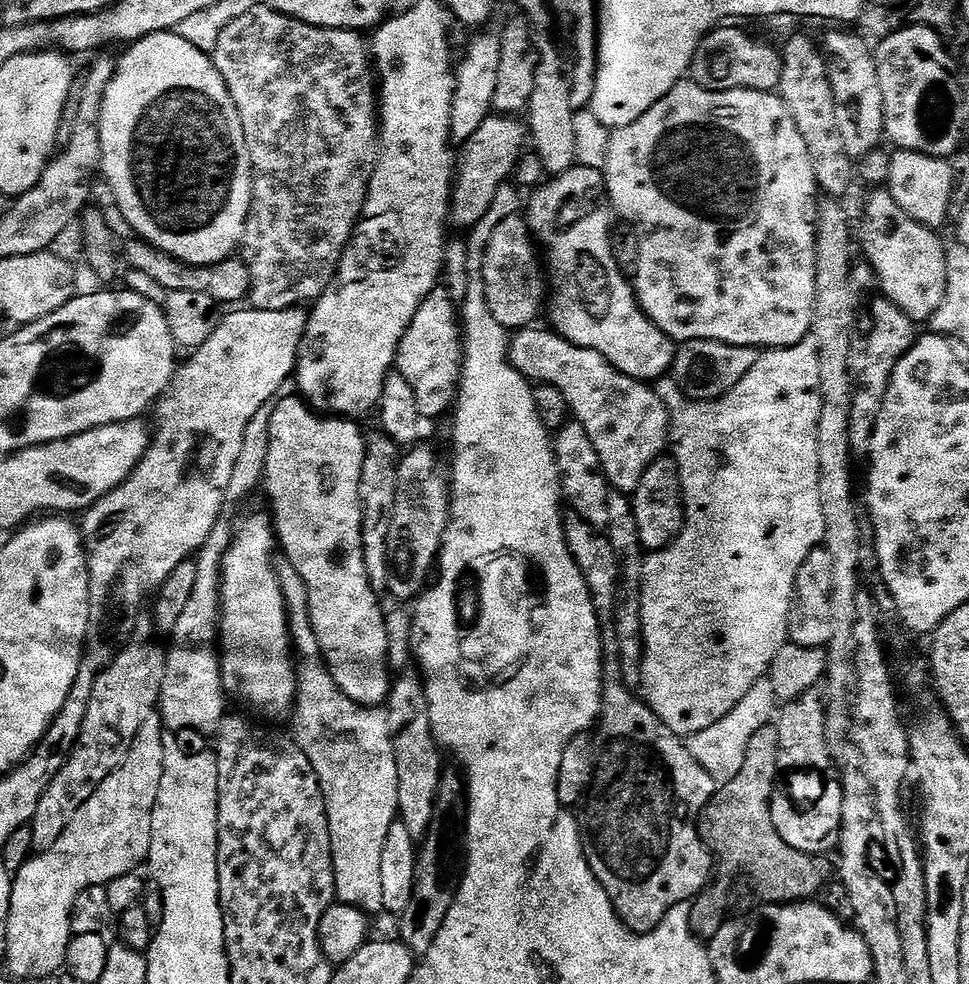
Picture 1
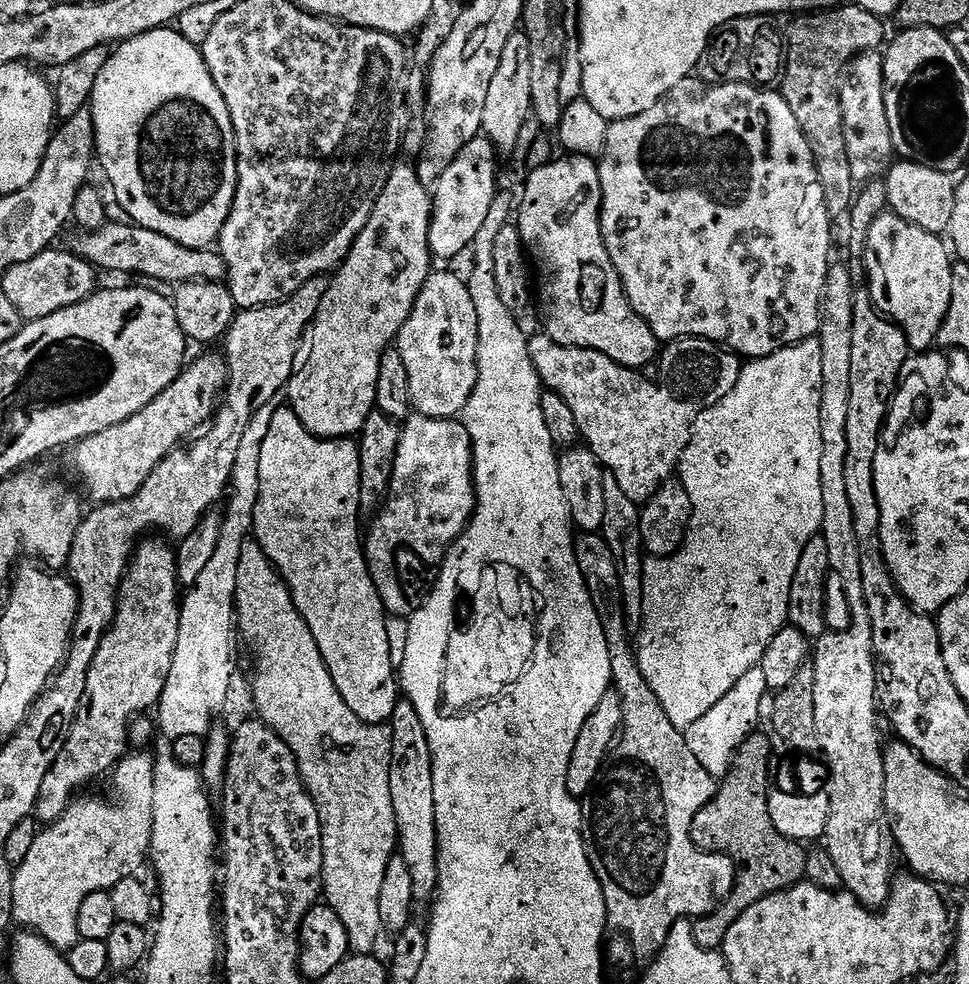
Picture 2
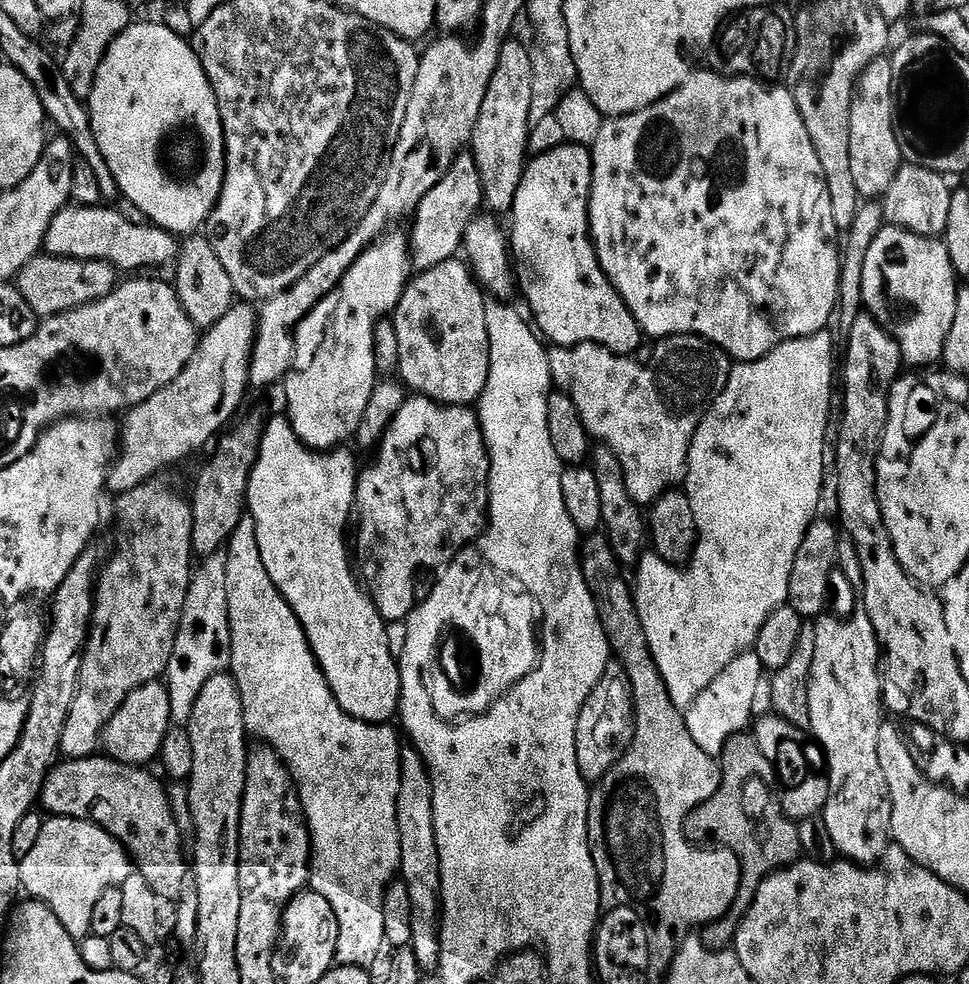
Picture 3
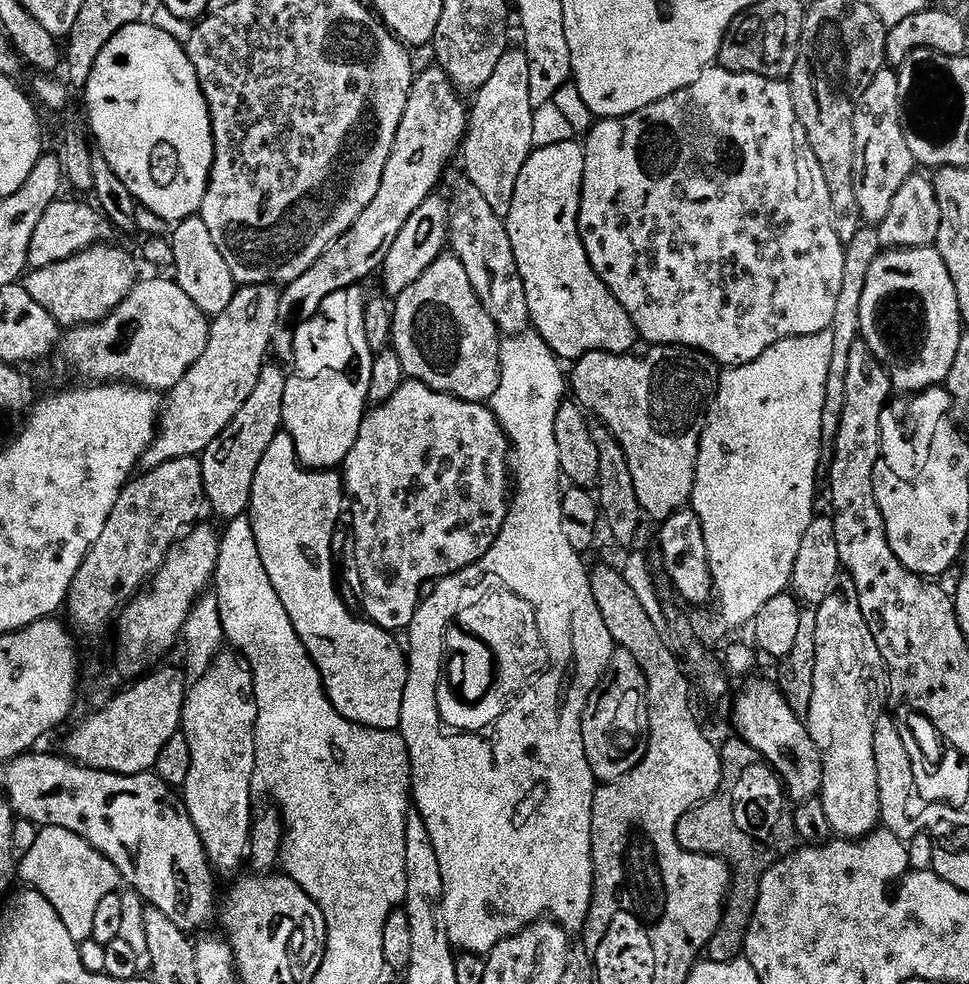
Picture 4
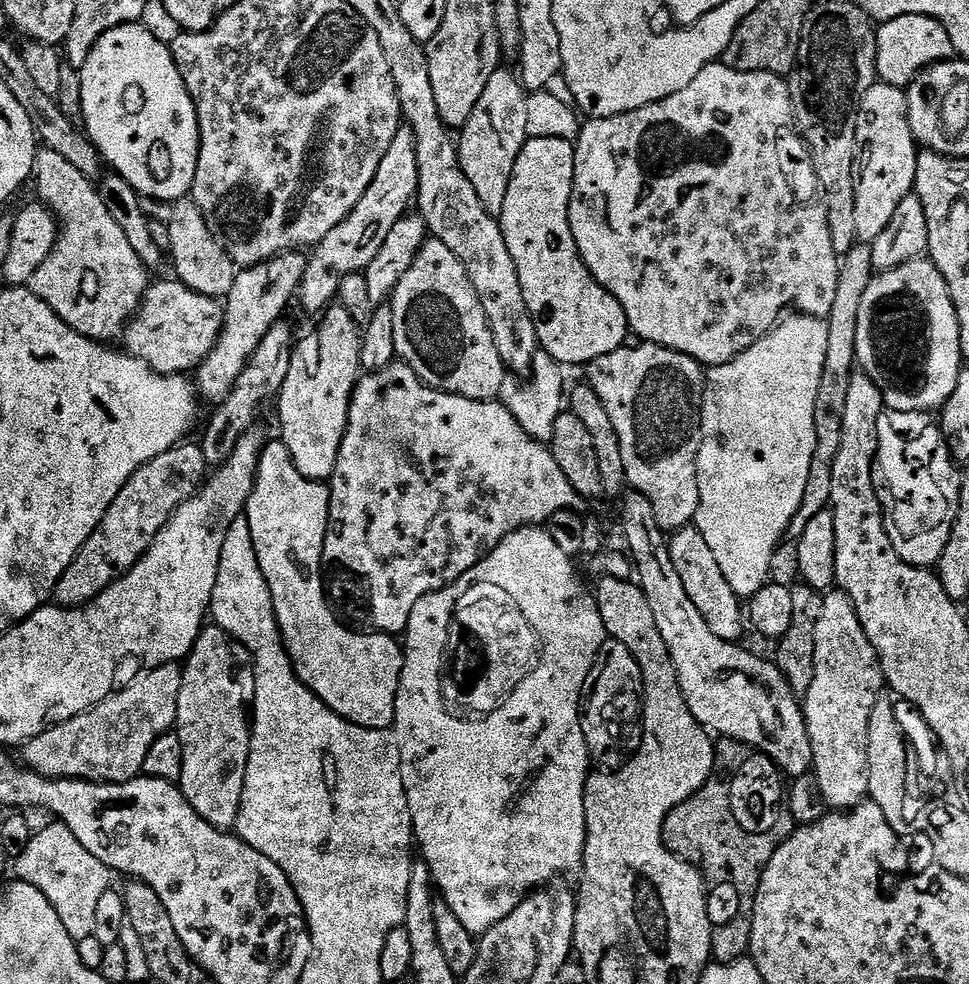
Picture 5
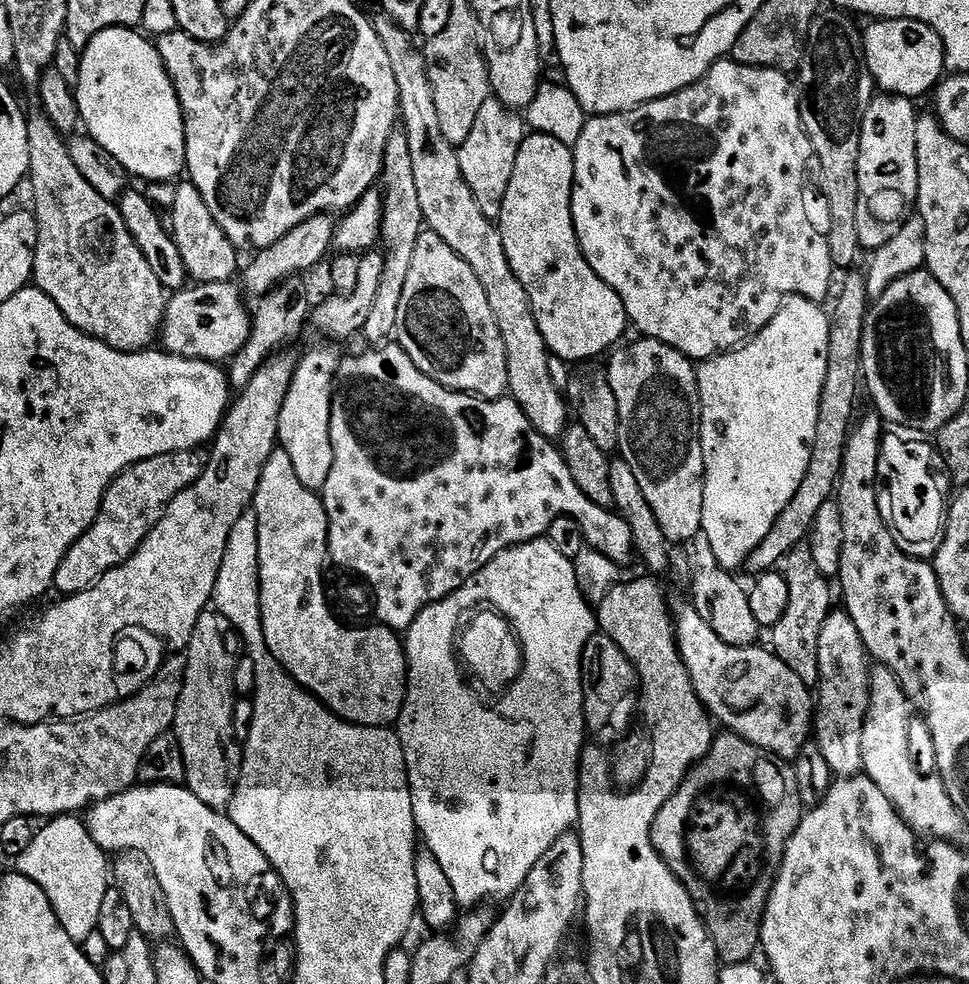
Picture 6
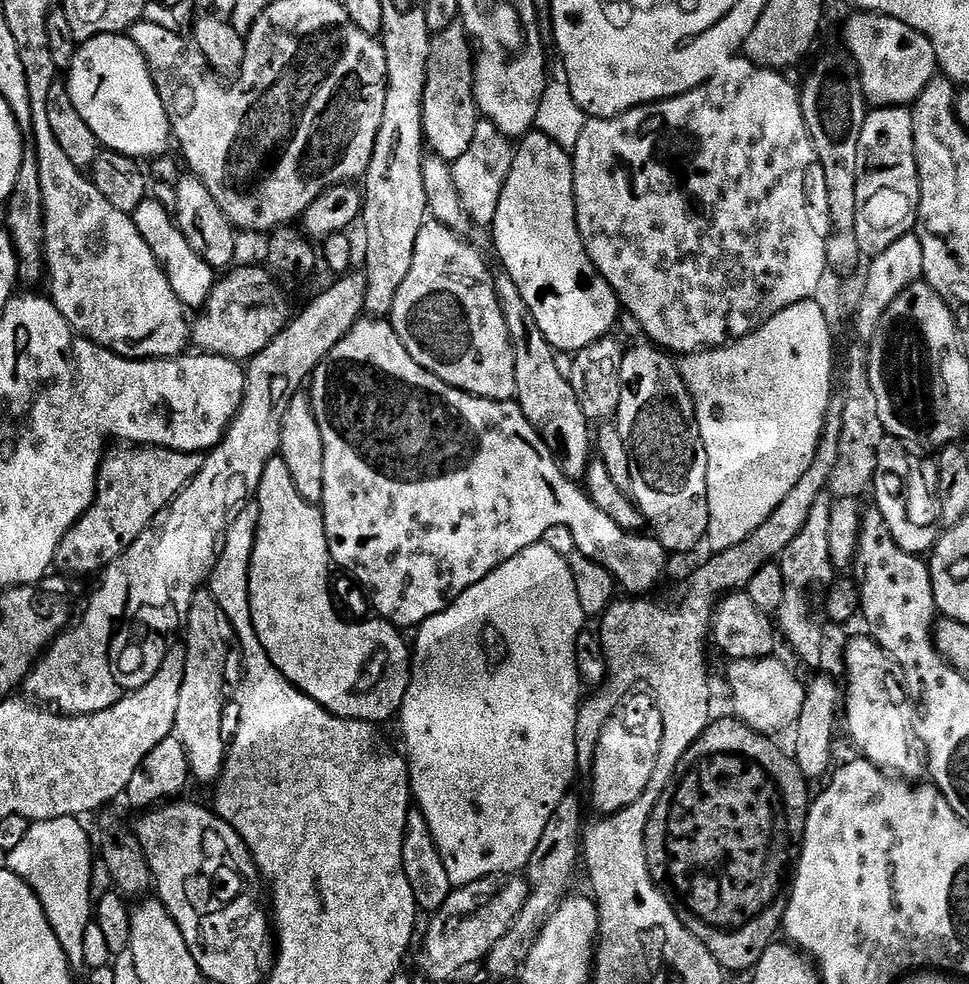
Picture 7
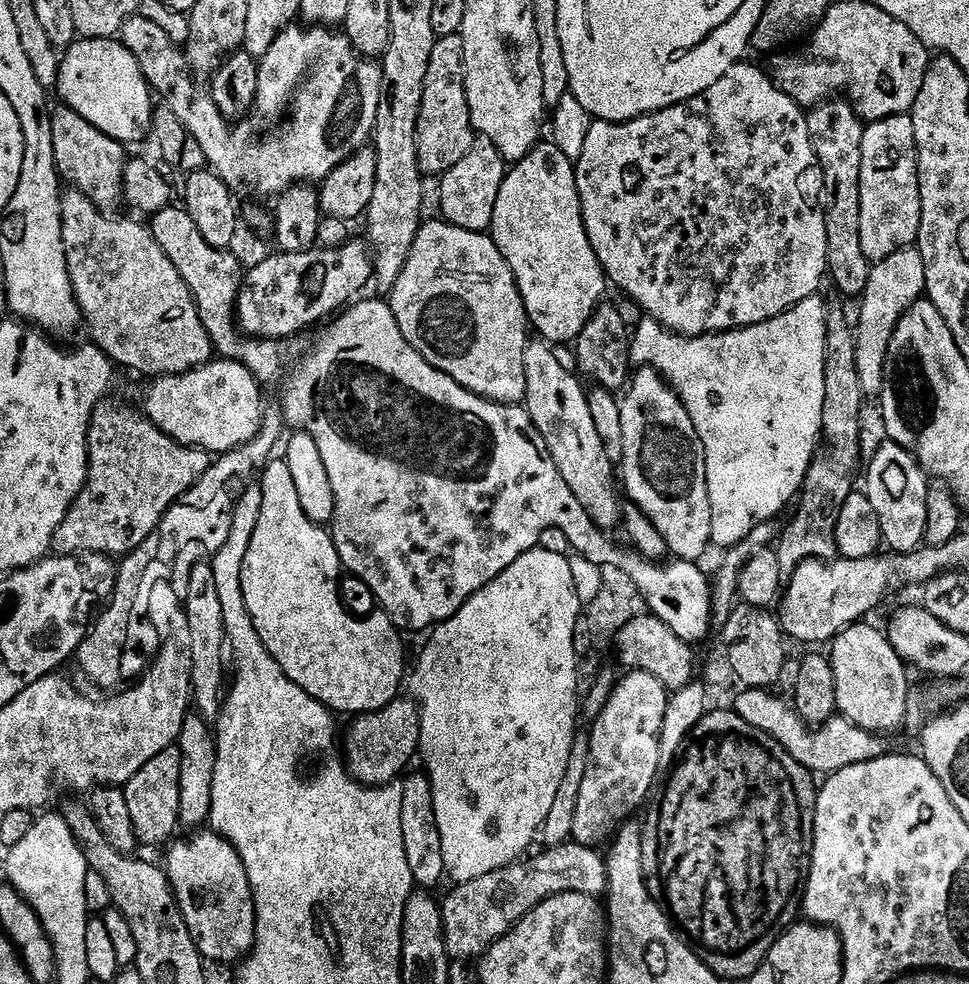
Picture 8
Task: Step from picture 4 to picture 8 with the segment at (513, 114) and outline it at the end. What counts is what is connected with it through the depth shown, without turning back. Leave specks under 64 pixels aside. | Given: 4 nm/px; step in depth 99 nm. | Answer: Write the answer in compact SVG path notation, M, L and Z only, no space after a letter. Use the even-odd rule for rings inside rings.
M477 138L470 146L466 158L458 162L449 172L439 177L440 212L439 215L449 224L462 230L487 233L492 227L494 202L498 202L498 190L502 190L506 162L494 146L494 142Z

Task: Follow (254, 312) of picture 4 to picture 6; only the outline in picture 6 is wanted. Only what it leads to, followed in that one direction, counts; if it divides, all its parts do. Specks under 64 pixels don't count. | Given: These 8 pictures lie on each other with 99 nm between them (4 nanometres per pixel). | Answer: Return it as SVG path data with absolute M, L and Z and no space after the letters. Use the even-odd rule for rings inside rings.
M321 214L312 216L306 222L302 222L290 230L278 242L274 242L268 248L261 248L255 253L252 265L244 272L243 287L249 293L253 292L257 298L263 298L272 291L273 288L280 287L285 280L291 280L299 277L300 272L308 272L311 268L316 268L324 260L324 255L328 251L333 251L334 241L336 239L337 221L331 215Z

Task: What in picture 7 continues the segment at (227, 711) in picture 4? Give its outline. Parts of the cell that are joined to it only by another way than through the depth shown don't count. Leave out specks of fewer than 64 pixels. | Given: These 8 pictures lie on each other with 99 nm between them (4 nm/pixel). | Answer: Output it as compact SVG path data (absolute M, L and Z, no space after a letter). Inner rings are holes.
M201 590L194 594L190 610L186 613L183 636L186 678L182 678L182 691L178 694L174 734L188 755L191 779L195 783L197 780L200 784L212 786L219 781L224 759L228 757L226 732L224 736L224 671L228 668L228 643L233 643L234 633L230 618L226 618L211 591Z

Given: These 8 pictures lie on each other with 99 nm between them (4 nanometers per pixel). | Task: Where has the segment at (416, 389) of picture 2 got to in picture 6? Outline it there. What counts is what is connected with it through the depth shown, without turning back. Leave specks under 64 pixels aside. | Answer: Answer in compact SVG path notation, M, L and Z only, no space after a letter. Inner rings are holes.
M431 230L421 232L418 246L414 246L414 259L410 261L410 275L406 277L406 287L402 290L402 302L398 302L398 322L395 339L398 346L434 382L452 392L466 392L485 400L499 400L508 392L508 371L506 370L506 346L490 310L490 298L482 290L482 282L474 275L474 270L438 234Z

